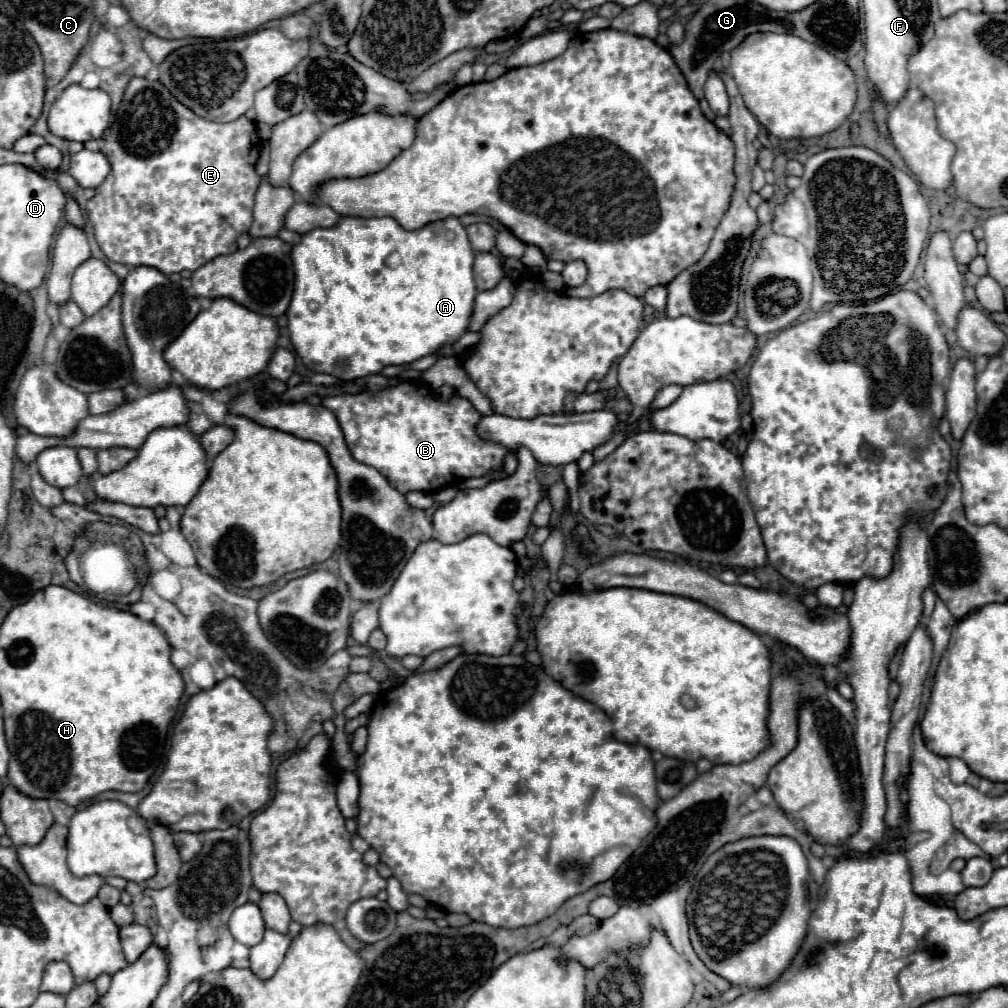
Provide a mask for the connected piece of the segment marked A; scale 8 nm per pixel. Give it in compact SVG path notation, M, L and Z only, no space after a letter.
M341 217L341 221L333 227L327 227L327 229L317 227L309 233L303 233L299 243L293 245L291 249L291 261L295 269L295 291L293 291L291 305L287 309L289 337L297 355L303 359L303 363L309 369L317 369L317 373L329 373L337 377L339 381L353 381L353 379L375 375L387 365L409 365L425 355L437 353L445 343L457 341L467 331L471 309L473 309L473 299L477 295L477 287L473 281L473 259L475 259L475 253L469 243L467 231L457 217L447 217L417 231L407 231L399 227L391 217L379 217L379 219Z

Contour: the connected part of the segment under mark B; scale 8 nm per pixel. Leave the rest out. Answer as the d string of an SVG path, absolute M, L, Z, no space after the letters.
M401 381L381 391L339 393L323 397L321 405L335 413L353 457L365 465L375 467L403 495L409 491L435 493L439 487L449 485L453 481L481 477L491 467L503 465L503 457L509 453L507 447L477 437L475 425L479 423L481 413L467 399L455 395L449 403L443 403L419 381Z

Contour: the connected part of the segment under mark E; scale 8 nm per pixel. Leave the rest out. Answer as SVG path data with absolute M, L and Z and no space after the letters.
M133 77L125 89L121 107L115 115L115 123L111 127L111 143L109 143L109 133L105 137L105 147L101 149L103 155L109 159L113 159L113 169L111 173L105 177L105 181L95 189L93 199L89 199L87 203L87 215L89 221L93 223L95 229L95 239L101 247L101 251L107 255L107 259L115 261L115 263L123 263L123 265L149 265L159 269L165 275L171 273L181 273L183 269L195 271L199 269L199 265L205 265L207 261L219 257L219 255L227 255L233 253L237 249L237 237L241 233L245 233L251 227L253 221L253 203L255 203L255 193L259 187L261 177L255 173L255 161L257 161L257 131L255 131L255 123L251 123L249 119L235 119L231 123L213 123L213 121L203 121L203 117L195 115L191 109L187 109L183 103L179 103L169 89L161 83L161 81L147 81L141 77Z

